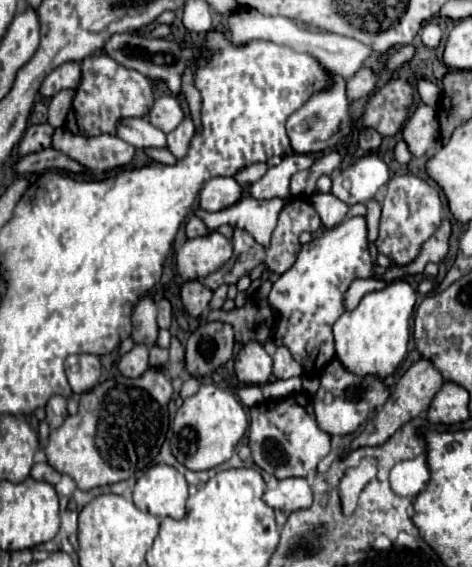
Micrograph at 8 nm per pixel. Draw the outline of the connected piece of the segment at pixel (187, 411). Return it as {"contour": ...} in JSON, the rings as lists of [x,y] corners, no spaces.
{"contour":[[[202,384],[194,396],[188,396],[174,418],[174,434],[178,448],[172,448],[176,460],[188,470],[210,470],[226,462],[248,428],[248,416],[234,394],[216,384]]]}

